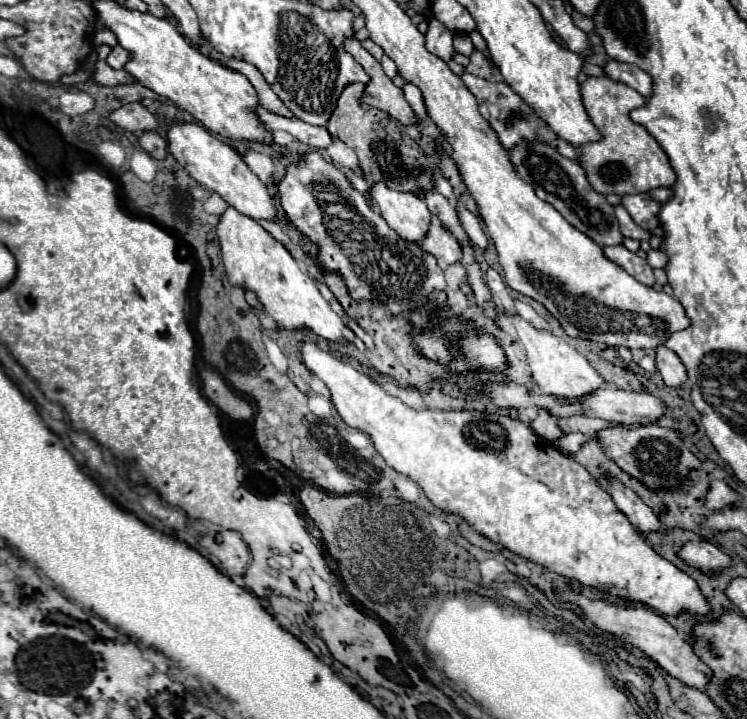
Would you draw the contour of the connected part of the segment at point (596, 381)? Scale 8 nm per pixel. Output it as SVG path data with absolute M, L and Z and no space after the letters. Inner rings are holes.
M513 316L511 322L519 334L519 340L525 344L527 362L529 362L529 368L533 374L533 382L537 382L537 386L535 386L537 392L561 398L565 402L575 402L587 394L593 394L595 390L599 390L603 386L605 380L601 378L601 374L575 348L571 348L563 338L557 338L551 332L535 330L521 316Z

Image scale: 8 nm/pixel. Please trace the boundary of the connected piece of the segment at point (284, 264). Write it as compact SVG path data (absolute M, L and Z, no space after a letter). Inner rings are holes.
M229 206L217 224L217 234L229 282L233 286L241 286L243 290L251 290L279 328L309 330L327 342L347 344L343 328L349 328L351 320L331 308L331 304L321 296L317 282L301 272L291 254L255 220Z

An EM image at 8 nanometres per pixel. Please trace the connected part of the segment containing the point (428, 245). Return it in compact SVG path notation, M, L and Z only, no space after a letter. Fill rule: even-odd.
M437 216L431 218L431 228L429 228L425 242L421 242L421 248L425 252L429 252L431 256L435 256L437 264L443 270L461 262L461 258L463 258L463 250L461 250L459 240Z

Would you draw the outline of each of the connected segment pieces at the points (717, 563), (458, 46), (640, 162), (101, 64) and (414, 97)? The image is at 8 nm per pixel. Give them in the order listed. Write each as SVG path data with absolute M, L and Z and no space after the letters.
M707 540L687 542L681 548L679 556L687 564L691 564L691 566L703 570L703 572L715 572L715 570L719 570L723 566L731 566L731 558L727 554L723 554L715 544L711 544Z
M455 34L455 36L453 36L453 46L455 46L455 50L457 50L459 54L463 54L463 56L471 56L471 52L475 50L475 48L473 48L473 42L471 42L471 38L469 38L467 34Z
M599 76L599 78L589 78L581 84L581 96L591 122L603 134L601 142L589 142L581 146L581 156L579 156L579 162L585 168L591 186L599 194L615 192L619 196L625 196L635 192L649 192L661 186L671 188L675 184L677 176L659 142L629 116L631 110L645 106L645 98L637 90L629 88L623 82L615 82L607 76Z
M97 46L97 62L95 62L95 74L93 74L93 80L99 82L99 84L105 84L105 86L119 86L119 84L133 84L135 78L131 78L125 70L113 70L105 64L105 56L109 54L109 48L107 46Z
M405 84L405 86L403 86L403 92L405 92L405 98L407 98L407 102L413 106L413 110L415 110L417 118L421 120L421 118L425 116L425 104L423 104L421 90L419 90L417 86L413 86L413 84Z

